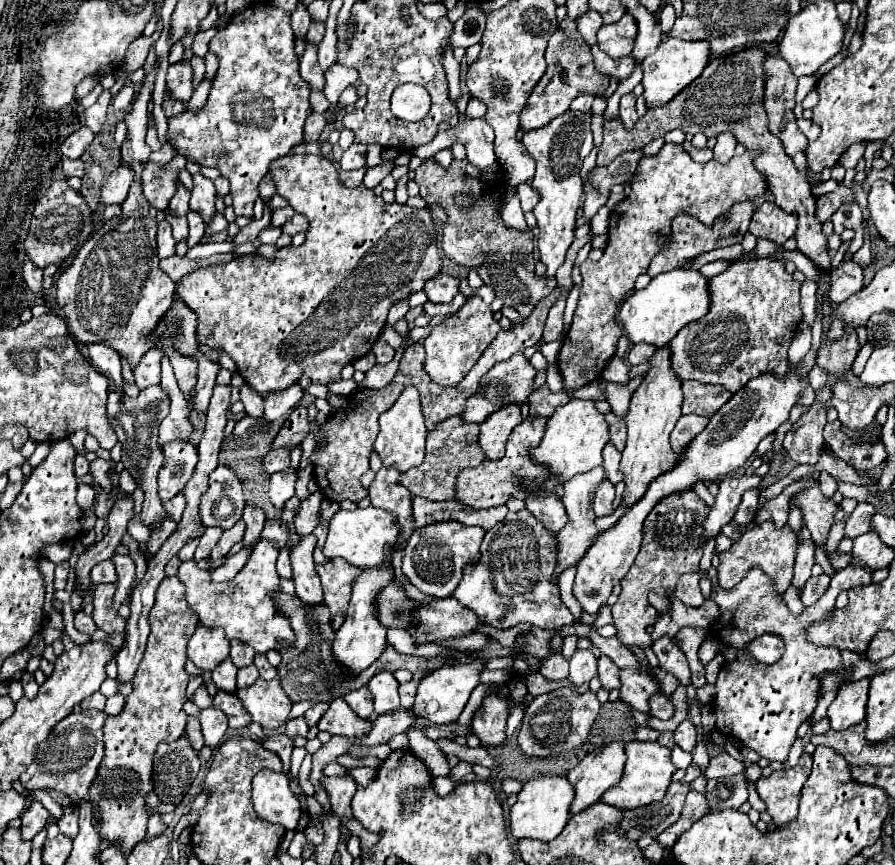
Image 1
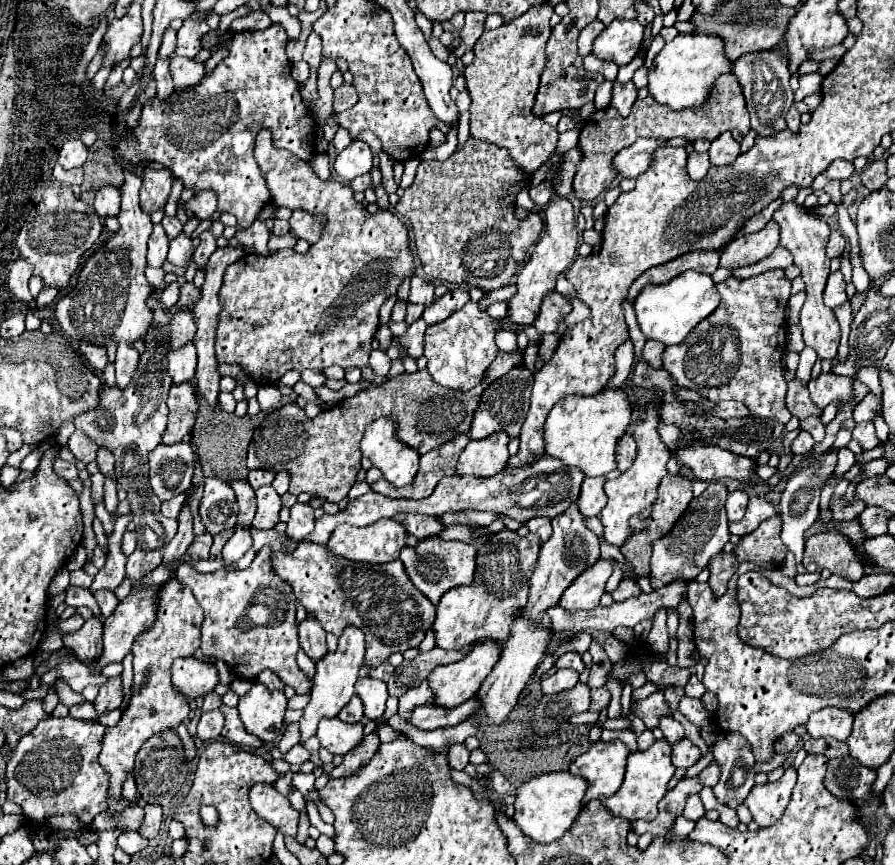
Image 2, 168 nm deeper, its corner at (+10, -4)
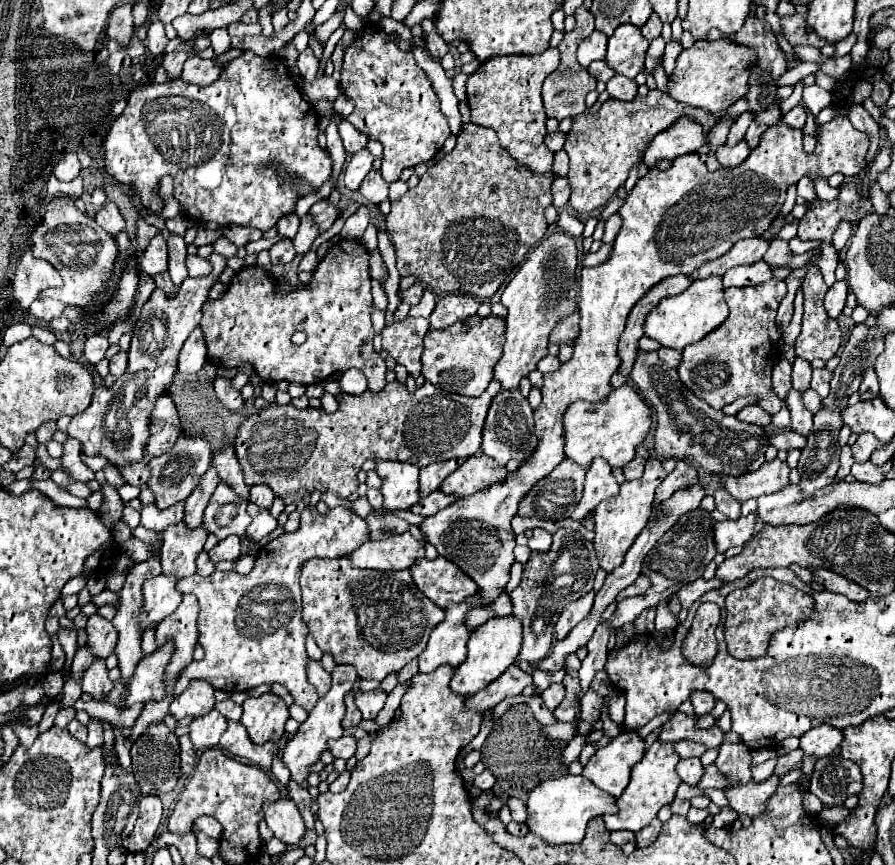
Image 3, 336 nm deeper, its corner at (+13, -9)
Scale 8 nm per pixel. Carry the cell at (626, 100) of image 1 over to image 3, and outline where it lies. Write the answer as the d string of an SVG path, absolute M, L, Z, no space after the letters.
M615 75L613 79L607 81L607 91L613 99L619 99L619 101L631 101L635 95L637 95L637 83L627 79L625 75Z

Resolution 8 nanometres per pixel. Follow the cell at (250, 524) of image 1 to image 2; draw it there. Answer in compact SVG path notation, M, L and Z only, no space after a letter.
M232 480L230 486L236 492L236 500L238 500L238 508L240 508L236 524L240 524L242 528L248 528L252 524L254 514L256 514L256 496L254 496L254 490L244 480Z

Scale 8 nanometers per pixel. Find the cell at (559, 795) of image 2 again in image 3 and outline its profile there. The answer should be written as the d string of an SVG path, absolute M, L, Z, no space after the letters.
M563 775L537 785L529 793L527 811L529 811L527 827L531 833L543 837L551 845L563 845L563 843L581 843L587 823L593 817L617 811L617 801L609 793L595 787L583 775Z

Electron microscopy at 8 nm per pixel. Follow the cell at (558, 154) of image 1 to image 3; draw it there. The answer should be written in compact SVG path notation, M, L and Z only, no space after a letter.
M553 233L527 257L523 267L515 273L511 283L505 287L505 291L501 295L501 303L507 307L505 341L503 341L499 361L493 365L493 373L495 373L495 379L501 383L501 389L515 391L519 387L521 379L537 369L537 361L549 355L547 345L549 345L549 335L555 329L555 325L563 317L577 311L577 291L581 291L581 285L577 283L575 271L577 271L577 245L575 245L575 241L565 233Z

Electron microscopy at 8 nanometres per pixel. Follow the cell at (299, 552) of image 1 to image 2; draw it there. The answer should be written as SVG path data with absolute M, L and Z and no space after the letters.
M306 614L306 618L300 622L298 626L298 634L300 634L300 646L302 650L316 662L320 660L328 650L326 650L326 632L320 626L320 622L316 622L314 614Z

